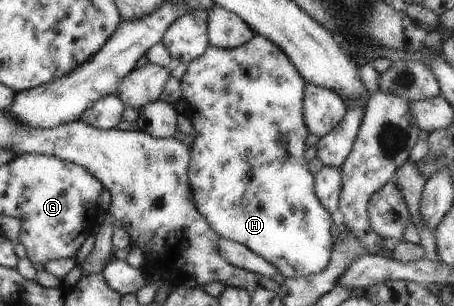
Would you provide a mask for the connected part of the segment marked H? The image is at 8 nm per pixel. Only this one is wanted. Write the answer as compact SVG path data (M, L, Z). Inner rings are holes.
M254 34L247 43L238 45L233 49L221 49L207 44L207 49L195 57L194 60L187 62L187 67L178 80L181 91L181 99L186 104L186 114L190 119L194 135L188 142L190 149L189 167L187 177L191 187L193 204L197 213L207 221L207 225L216 233L219 238L236 241L250 249L253 253L262 257L284 278L293 278L306 276L321 271L330 258L333 237L331 237L331 223L337 218L337 215L330 214L319 199L315 197L314 175L307 171L307 161L303 157L305 153L305 139L310 133L307 133L307 127L303 125L302 97L305 82L301 79L295 66L289 61L289 58L271 41L267 41L259 34Z

